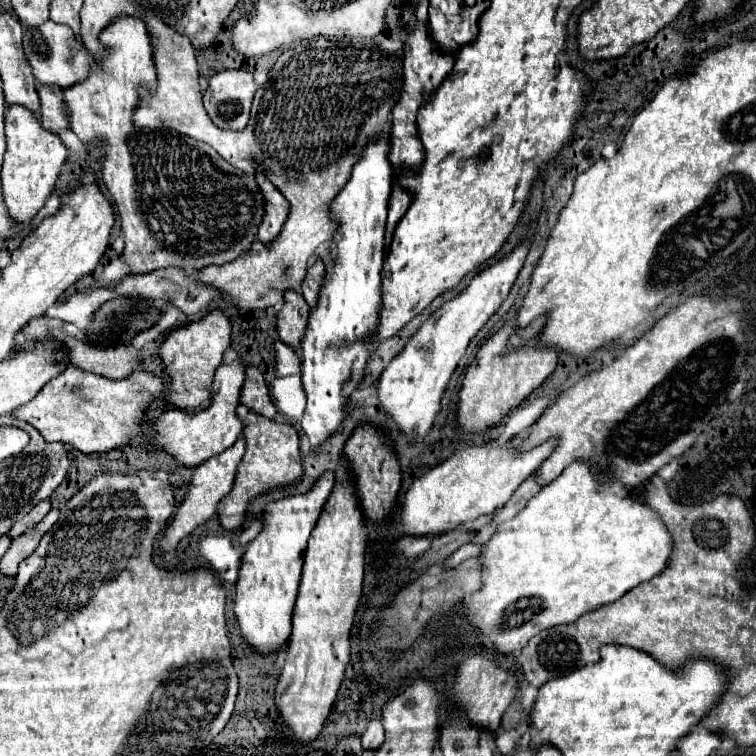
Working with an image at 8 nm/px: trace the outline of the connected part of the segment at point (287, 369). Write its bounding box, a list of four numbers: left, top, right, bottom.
[275,341,301,377]

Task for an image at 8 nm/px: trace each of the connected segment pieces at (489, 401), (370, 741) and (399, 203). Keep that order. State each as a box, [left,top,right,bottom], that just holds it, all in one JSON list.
[[457,323,557,435],[361,721,383,749],[387,181,411,247]]

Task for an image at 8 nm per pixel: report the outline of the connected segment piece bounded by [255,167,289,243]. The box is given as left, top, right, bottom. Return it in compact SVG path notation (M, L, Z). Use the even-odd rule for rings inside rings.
M259 167L257 173L257 185L263 193L263 199L265 199L265 215L263 215L263 221L259 225L259 233L257 233L257 239L261 243L269 243L271 239L275 239L289 215L289 203L285 201L285 197L275 189L275 185L265 177L263 169Z

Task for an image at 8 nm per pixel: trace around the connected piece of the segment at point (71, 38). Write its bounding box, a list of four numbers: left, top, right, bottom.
[23,21,91,89]

